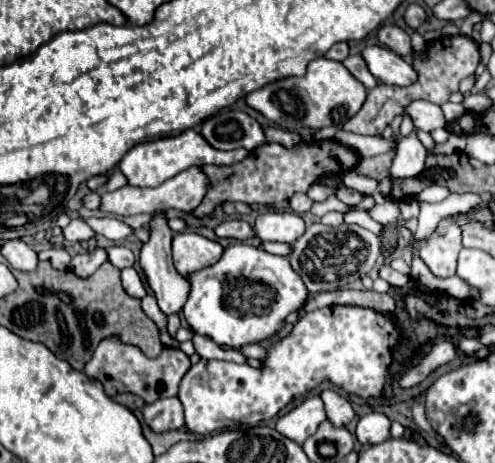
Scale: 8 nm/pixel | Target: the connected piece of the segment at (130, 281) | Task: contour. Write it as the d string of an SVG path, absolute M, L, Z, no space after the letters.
M132 267L122 271L122 285L126 287L126 293L132 295L132 297L142 299L146 295L146 287L144 287L140 275L136 273L136 269L132 269Z

